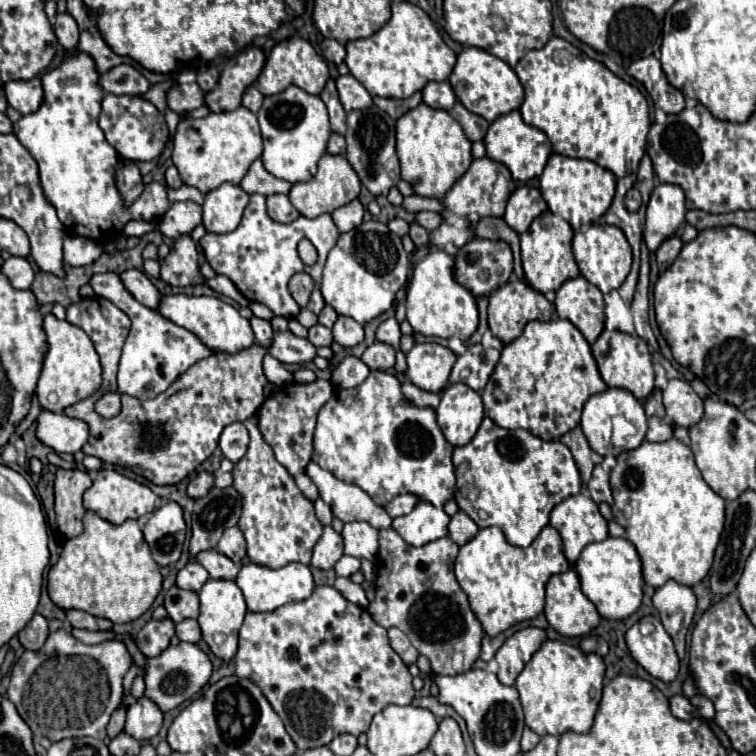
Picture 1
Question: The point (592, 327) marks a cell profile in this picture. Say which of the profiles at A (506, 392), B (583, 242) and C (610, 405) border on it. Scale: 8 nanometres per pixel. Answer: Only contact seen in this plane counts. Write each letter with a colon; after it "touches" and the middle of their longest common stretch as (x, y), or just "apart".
A: touches (576, 327)
B: touches (592, 284)
C: apart

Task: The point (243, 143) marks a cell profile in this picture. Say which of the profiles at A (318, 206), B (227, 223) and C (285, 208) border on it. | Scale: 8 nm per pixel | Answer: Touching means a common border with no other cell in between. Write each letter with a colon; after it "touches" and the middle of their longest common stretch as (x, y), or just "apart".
A: apart
B: touches (221, 184)
C: apart

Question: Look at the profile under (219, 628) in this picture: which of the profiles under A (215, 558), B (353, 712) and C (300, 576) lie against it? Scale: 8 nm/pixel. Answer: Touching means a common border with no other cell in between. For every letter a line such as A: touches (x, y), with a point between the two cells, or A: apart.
A: touches (221, 579)
B: touches (238, 636)
C: touches (242, 594)

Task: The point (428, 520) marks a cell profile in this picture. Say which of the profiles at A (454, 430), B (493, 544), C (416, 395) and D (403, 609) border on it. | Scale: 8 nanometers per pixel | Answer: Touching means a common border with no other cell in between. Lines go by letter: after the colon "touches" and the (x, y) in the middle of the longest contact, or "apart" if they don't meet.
A: apart
B: apart
C: apart
D: touches (412, 544)

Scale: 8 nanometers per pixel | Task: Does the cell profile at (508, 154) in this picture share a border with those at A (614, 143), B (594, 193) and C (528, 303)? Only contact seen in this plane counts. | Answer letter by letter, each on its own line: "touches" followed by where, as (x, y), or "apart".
A: touches (537, 128)
B: touches (545, 165)
C: apart

